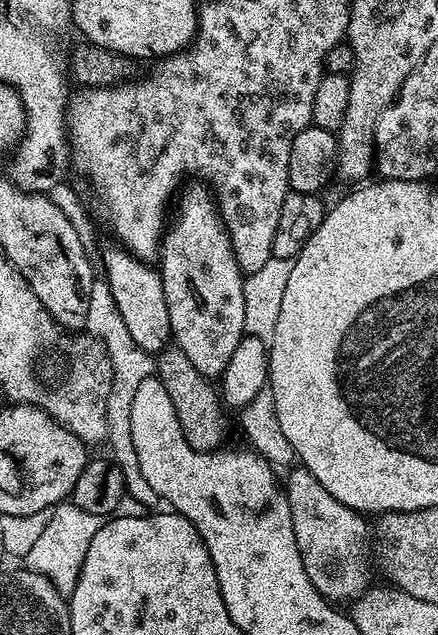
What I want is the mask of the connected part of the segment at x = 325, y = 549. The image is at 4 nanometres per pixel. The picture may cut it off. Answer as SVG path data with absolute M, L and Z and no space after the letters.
M292 467L287 470L288 482L283 482L282 489L285 494L285 504L291 511L291 523L293 540L298 543L299 554L302 555L303 567L306 575L310 576L315 589L328 601L341 603L359 598L369 588L368 565L366 555L368 553L368 525L367 521L355 509L346 507L330 495L318 479L308 469Z

